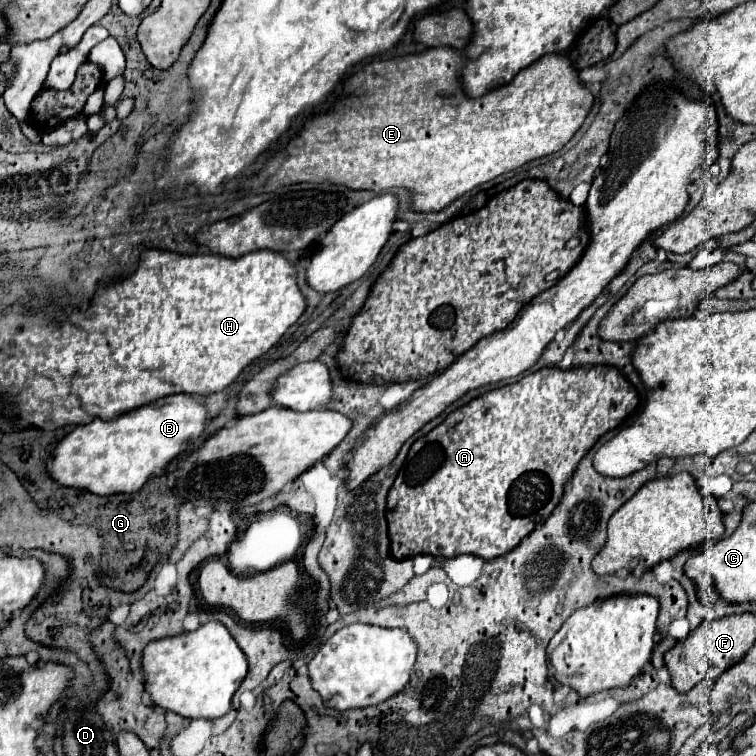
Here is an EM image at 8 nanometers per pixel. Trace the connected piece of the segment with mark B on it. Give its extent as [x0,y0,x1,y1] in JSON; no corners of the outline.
[46,394,208,496]

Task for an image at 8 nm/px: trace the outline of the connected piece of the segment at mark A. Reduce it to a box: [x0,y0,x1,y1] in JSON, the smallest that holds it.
[386,366,638,560]

